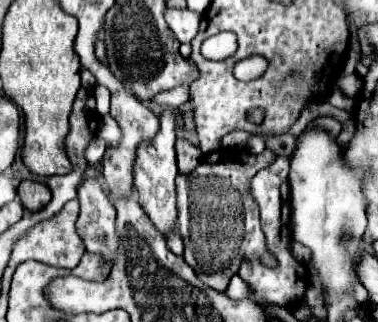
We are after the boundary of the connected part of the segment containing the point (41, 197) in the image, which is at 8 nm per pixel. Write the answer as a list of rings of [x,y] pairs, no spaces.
[[[23,180],[17,188],[17,194],[19,194],[19,200],[21,200],[23,208],[29,210],[29,212],[43,210],[51,200],[49,188],[41,182],[31,182],[31,180]]]

